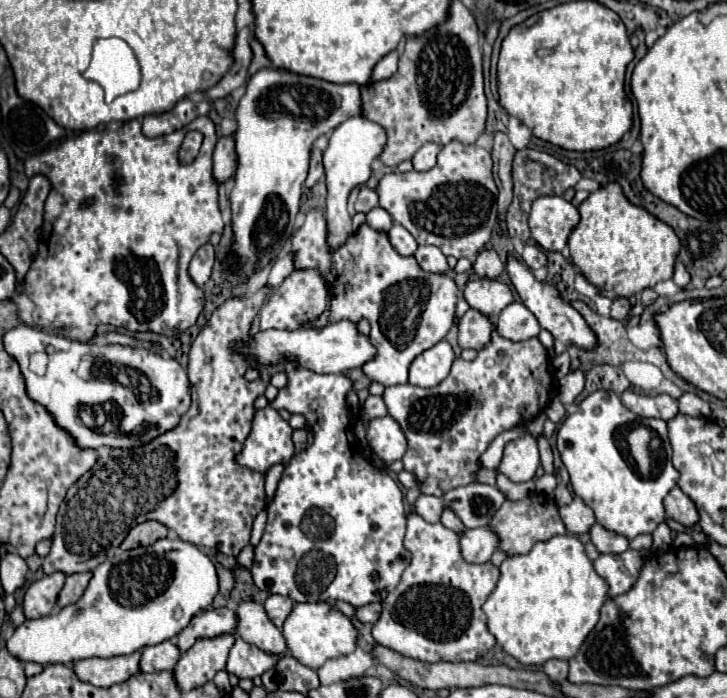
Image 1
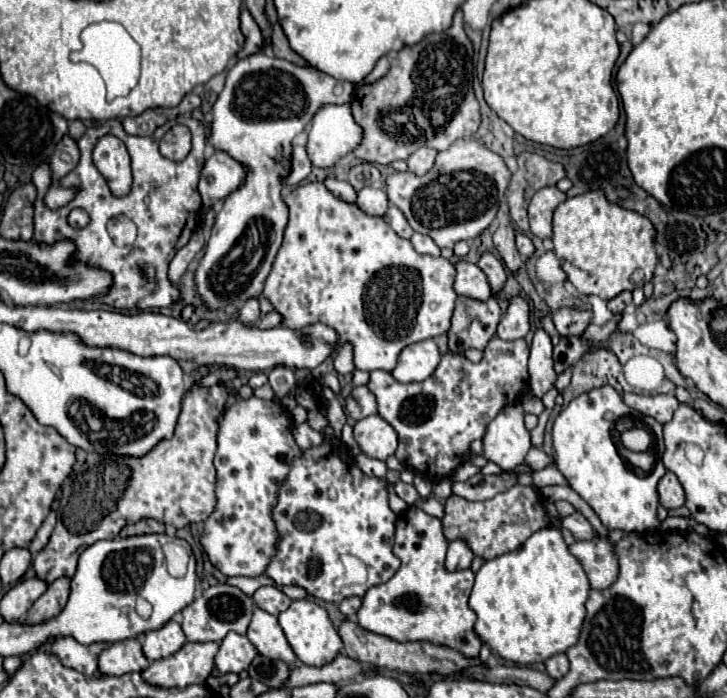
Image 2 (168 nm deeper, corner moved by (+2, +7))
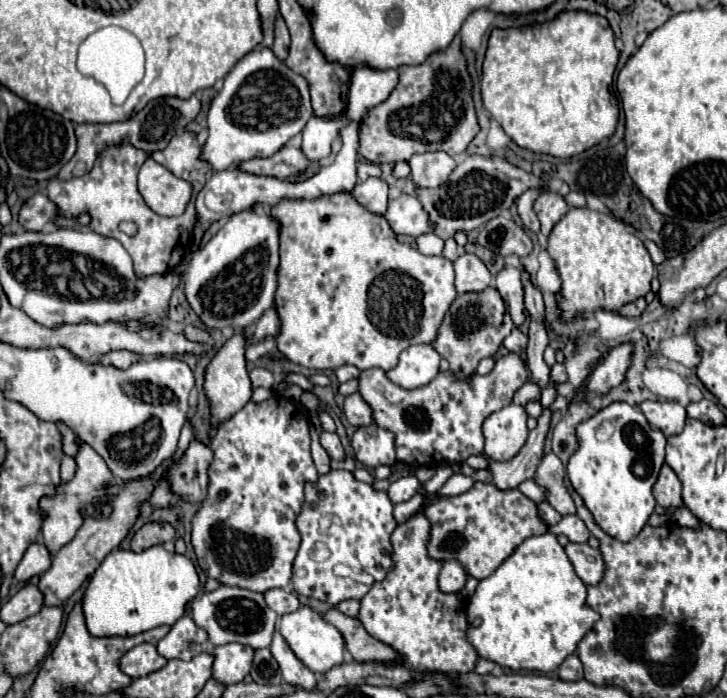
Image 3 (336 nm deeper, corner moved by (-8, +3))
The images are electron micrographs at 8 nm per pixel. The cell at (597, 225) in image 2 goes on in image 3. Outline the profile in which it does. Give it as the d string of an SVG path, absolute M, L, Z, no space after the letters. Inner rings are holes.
M570 209L552 229L548 237L546 251L556 263L558 275L562 279L562 287L558 291L558 309L562 321L574 321L586 311L598 311L598 309L610 309L618 311L622 305L636 301L638 297L644 297L650 291L650 281L654 277L654 263L642 245L642 241L626 231L626 225L612 217L610 213L598 213L592 209Z

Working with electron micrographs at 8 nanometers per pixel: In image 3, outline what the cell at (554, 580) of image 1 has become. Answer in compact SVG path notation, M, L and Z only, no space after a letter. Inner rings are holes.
M546 533L522 541L490 577L478 583L476 593L470 597L466 607L466 619L466 639L476 649L478 657L494 661L512 671L532 669L552 673L568 655L576 651L580 639L600 619L600 615L586 607L586 585L574 573L564 547L556 541L556 535Z

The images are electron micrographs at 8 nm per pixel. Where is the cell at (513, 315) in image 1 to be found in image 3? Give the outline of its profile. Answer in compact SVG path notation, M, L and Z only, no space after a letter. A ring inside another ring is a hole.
M514 327L512 333L504 339L504 347L506 347L510 353L516 353L516 355L524 355L526 343L528 343L528 337L526 337L518 327Z

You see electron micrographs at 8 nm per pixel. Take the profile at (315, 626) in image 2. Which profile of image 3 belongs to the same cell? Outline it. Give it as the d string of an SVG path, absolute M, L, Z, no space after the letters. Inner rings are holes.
M300 607L294 613L288 613L280 619L280 635L292 649L292 653L312 671L312 673L326 673L344 661L344 639L340 631L326 623L320 613L312 611L310 607Z

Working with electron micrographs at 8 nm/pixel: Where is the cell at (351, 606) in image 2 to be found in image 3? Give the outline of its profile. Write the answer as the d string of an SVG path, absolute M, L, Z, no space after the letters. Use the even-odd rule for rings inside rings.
M346 599L346 601L340 601L336 605L344 615L348 617L358 617L358 609L360 609L360 603L356 599Z

